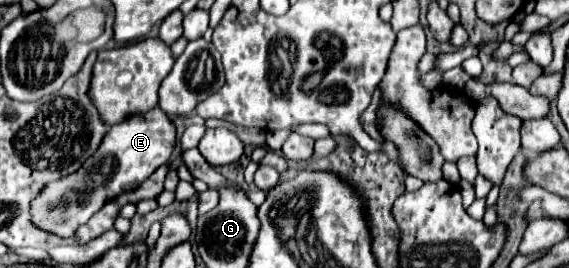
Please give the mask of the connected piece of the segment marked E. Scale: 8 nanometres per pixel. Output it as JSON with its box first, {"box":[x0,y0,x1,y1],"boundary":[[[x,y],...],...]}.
{"box":[30,108,176,238],"boundary":[[[160,108],[130,116],[122,124],[110,126],[98,150],[76,172],[46,184],[46,188],[32,198],[30,214],[34,226],[62,238],[72,238],[74,232],[106,204],[106,200],[114,200],[114,196],[138,188],[138,184],[142,184],[156,168],[166,164],[174,144],[176,128]]]}

